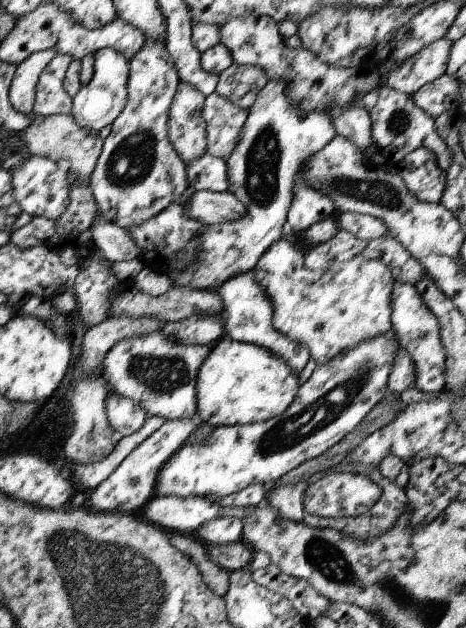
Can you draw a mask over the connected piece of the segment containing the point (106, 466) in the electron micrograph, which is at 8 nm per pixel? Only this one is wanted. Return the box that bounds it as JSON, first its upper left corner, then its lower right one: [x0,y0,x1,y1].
[72,416,166,490]

